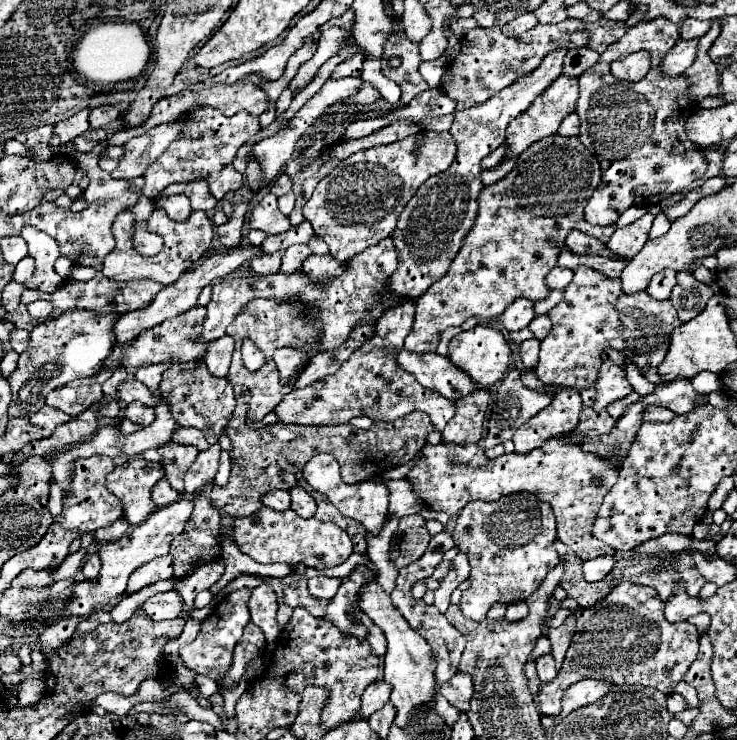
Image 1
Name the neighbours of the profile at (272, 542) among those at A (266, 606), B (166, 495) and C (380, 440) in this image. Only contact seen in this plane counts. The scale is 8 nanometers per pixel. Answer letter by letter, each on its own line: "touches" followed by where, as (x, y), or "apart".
A: apart
B: apart
C: touches (340, 528)

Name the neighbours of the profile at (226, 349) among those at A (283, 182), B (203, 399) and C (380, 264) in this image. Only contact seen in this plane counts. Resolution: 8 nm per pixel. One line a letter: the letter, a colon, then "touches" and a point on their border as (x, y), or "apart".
A: apart
B: touches (212, 374)
C: touches (217, 338)

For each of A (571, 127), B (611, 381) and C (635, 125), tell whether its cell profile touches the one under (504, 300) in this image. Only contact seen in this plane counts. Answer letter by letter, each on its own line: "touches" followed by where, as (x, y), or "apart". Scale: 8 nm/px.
A: touches (567, 136)
B: apart
C: touches (595, 188)

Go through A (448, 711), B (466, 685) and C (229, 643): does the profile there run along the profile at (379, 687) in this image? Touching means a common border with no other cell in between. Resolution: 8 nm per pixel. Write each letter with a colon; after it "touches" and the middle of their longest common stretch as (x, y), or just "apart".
A: apart
B: apart
C: apart

